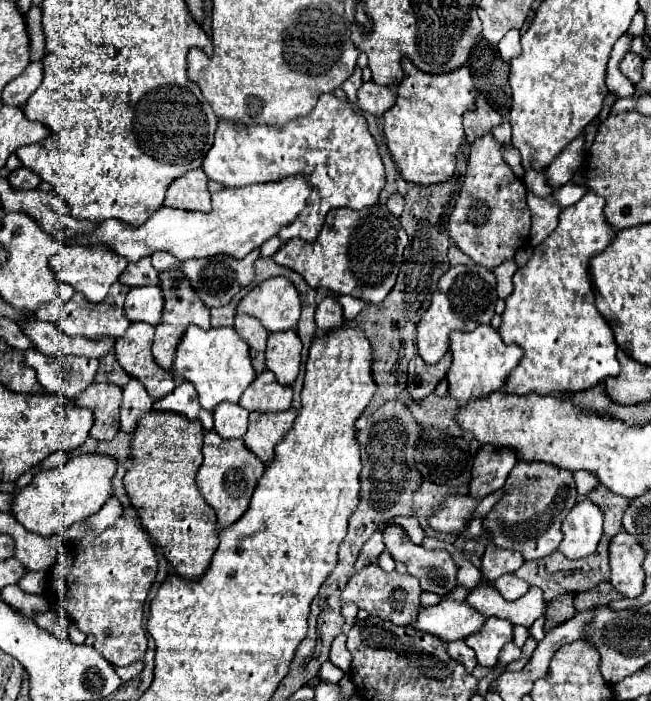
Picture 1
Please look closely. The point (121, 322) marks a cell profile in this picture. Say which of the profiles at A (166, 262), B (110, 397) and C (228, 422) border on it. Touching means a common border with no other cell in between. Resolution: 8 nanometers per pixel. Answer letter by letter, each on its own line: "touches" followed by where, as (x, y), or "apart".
A: apart
B: apart
C: apart

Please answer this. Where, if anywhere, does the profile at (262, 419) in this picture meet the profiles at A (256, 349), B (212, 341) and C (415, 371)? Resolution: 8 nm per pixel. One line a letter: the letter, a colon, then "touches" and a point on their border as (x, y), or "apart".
A: apart
B: apart
C: apart

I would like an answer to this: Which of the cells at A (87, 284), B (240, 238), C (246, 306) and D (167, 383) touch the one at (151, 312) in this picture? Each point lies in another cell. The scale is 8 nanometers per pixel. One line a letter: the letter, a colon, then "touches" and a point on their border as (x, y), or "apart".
A: apart
B: apart
C: apart
D: touches (142, 322)

